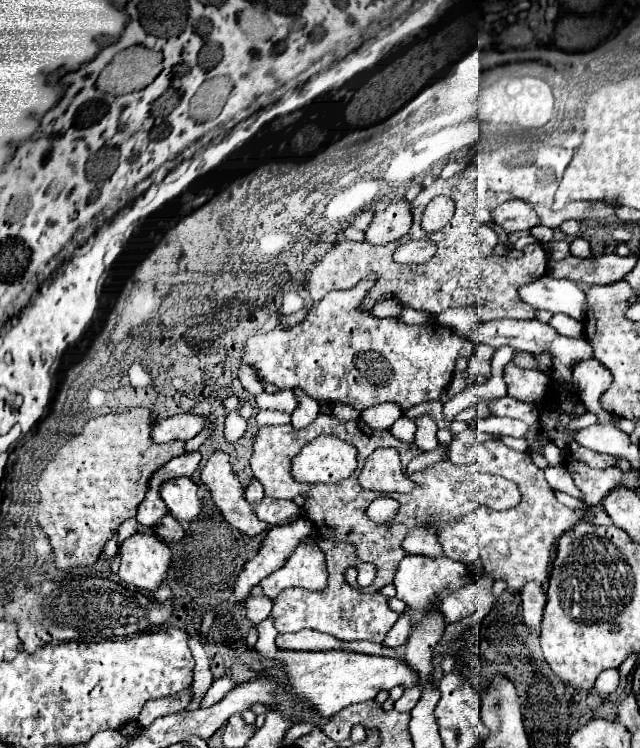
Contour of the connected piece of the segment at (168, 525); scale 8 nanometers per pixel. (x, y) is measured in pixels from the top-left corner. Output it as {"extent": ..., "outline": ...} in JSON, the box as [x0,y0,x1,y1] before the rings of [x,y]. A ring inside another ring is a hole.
{"extent":[154,515,184,543],"outline":[[[166,515],[156,527],[154,527],[154,533],[162,539],[162,541],[166,541],[166,543],[176,543],[176,541],[180,541],[180,539],[184,539],[184,529],[182,529],[182,525],[172,517],[172,515]]]}

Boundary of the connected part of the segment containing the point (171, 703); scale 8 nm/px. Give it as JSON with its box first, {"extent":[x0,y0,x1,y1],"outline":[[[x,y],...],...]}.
{"extent":[138,689,190,727],"outline":[[[186,689],[186,691],[182,691],[182,693],[174,695],[174,697],[164,697],[164,699],[150,701],[150,703],[144,705],[144,709],[142,709],[140,717],[138,717],[138,723],[140,723],[140,727],[148,727],[158,717],[180,713],[188,705],[188,701],[190,701],[190,689]]]}

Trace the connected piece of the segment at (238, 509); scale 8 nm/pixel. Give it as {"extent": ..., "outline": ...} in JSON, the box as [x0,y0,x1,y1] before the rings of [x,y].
{"extent":[202,451,270,535],"outline":[[[214,451],[202,469],[202,483],[210,489],[224,519],[244,535],[260,535],[270,525],[256,519],[254,507],[244,499],[244,489],[228,463],[228,453]]]}

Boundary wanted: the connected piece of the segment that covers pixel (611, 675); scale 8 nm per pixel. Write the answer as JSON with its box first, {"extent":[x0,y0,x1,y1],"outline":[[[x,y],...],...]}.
{"extent":[594,669,618,695],"outline":[[[608,669],[608,671],[602,671],[596,679],[596,685],[594,685],[594,693],[598,695],[612,695],[618,687],[618,669]]]}

